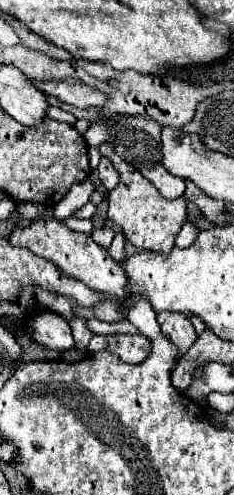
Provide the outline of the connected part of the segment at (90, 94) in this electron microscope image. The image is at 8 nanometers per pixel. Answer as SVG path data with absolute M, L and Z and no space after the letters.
M63 79L63 81L33 81L33 85L43 91L45 95L53 95L63 103L69 103L79 109L87 107L103 107L107 101L107 95L83 85L75 79Z

